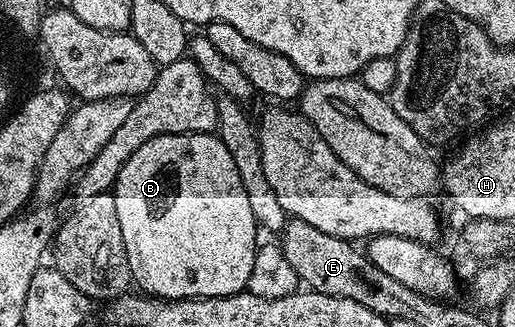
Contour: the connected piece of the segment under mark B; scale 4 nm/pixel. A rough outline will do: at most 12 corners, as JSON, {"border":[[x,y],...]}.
{"border":[[213,133],[159,135],[111,190],[132,284],[246,292],[259,226]]}

